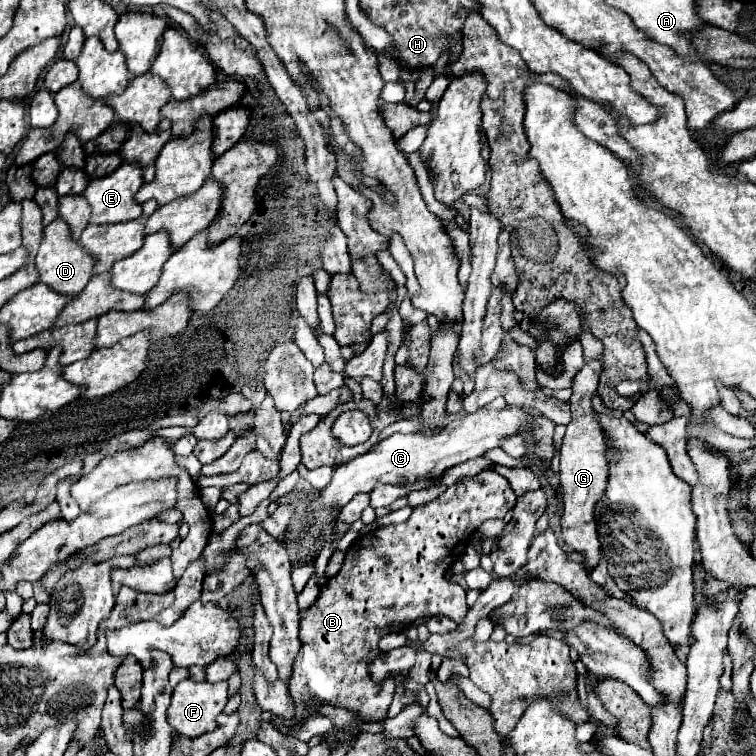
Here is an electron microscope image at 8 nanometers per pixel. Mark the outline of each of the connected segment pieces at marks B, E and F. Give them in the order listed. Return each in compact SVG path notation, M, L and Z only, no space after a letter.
M484 470L476 476L466 476L458 480L456 484L446 488L446 492L438 498L422 506L416 506L408 522L382 526L360 536L358 540L364 540L364 546L352 544L346 550L346 560L340 572L320 588L320 594L316 602L310 606L310 610L300 612L302 648L294 660L292 676L288 680L288 692L294 700L294 716L272 716L272 726L278 730L300 728L304 720L316 716L316 710L310 706L310 700L318 700L320 704L328 704L334 708L348 708L350 712L360 714L364 722L380 722L382 718L386 718L388 706L394 696L394 682L382 682L382 686L374 686L374 682L370 682L368 670L374 658L382 658L382 654L386 654L378 648L380 638L392 632L400 632L402 628L414 624L422 616L444 614L454 622L462 622L468 612L466 592L462 586L452 584L444 578L446 570L462 556L462 550L466 550L470 536L478 530L478 526L484 520L504 518L514 504L516 494L512 492L508 480L500 476L496 470Z
M122 164L114 174L96 178L84 190L84 198L90 204L90 224L118 224L138 218L142 206L132 198L142 186L142 170L132 164Z
M182 680L176 688L174 688L174 694L172 694L172 704L166 712L168 716L168 724L180 734L180 736L186 736L186 738L196 738L196 736L202 736L206 732L212 732L214 728L218 728L218 722L216 722L216 716L224 710L228 702L228 684L226 682L216 682L216 684L210 684L210 682L192 682L192 680Z

